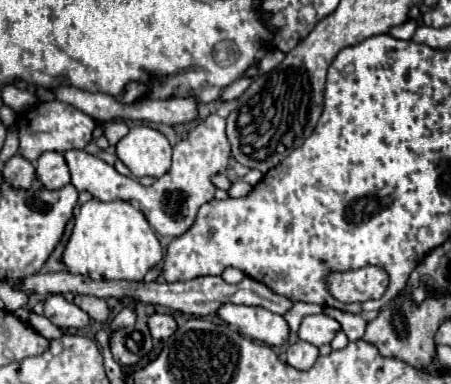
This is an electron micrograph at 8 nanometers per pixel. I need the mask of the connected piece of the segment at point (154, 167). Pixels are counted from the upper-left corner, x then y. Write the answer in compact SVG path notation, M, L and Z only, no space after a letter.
M136 125L116 143L116 157L134 177L160 177L172 165L172 145L160 131Z

